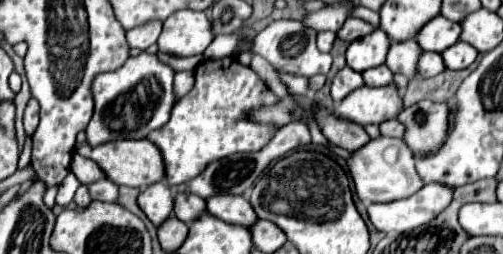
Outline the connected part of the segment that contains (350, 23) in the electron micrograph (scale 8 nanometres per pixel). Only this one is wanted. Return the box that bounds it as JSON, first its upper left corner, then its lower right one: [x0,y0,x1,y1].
[336,17,376,41]

